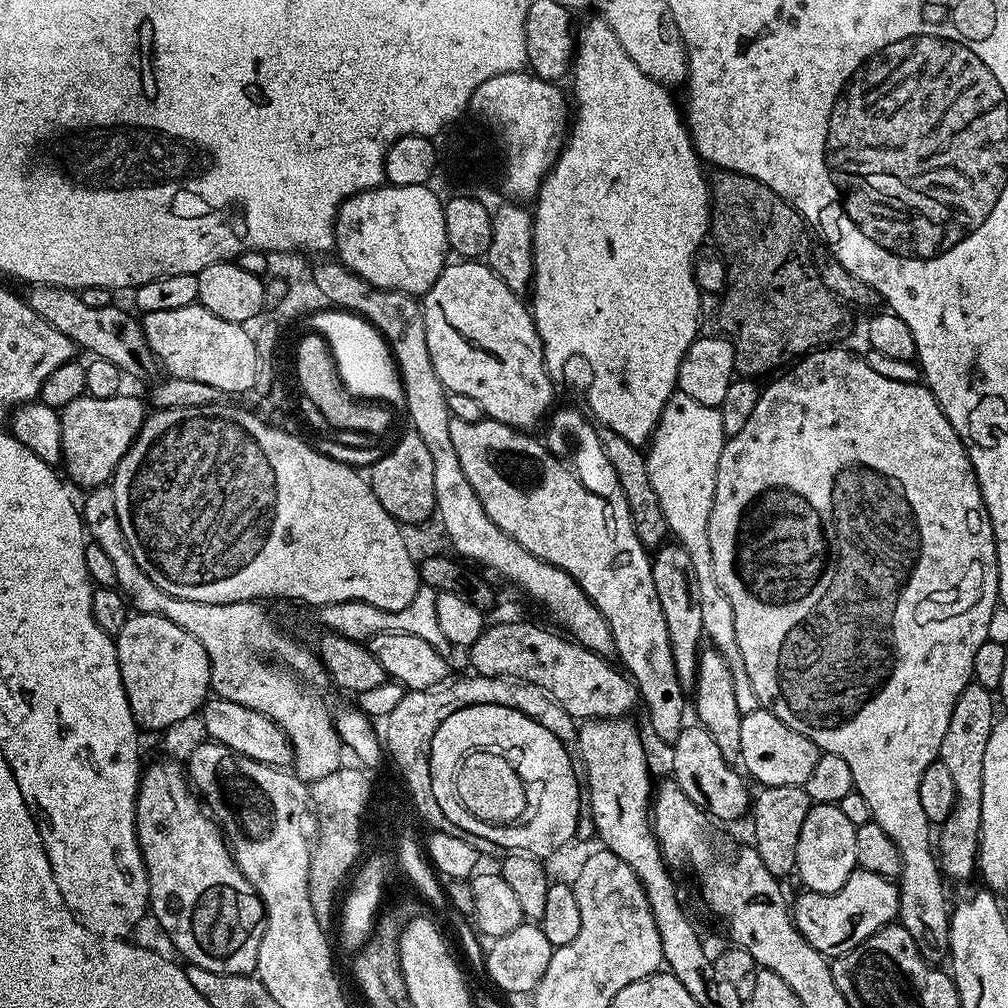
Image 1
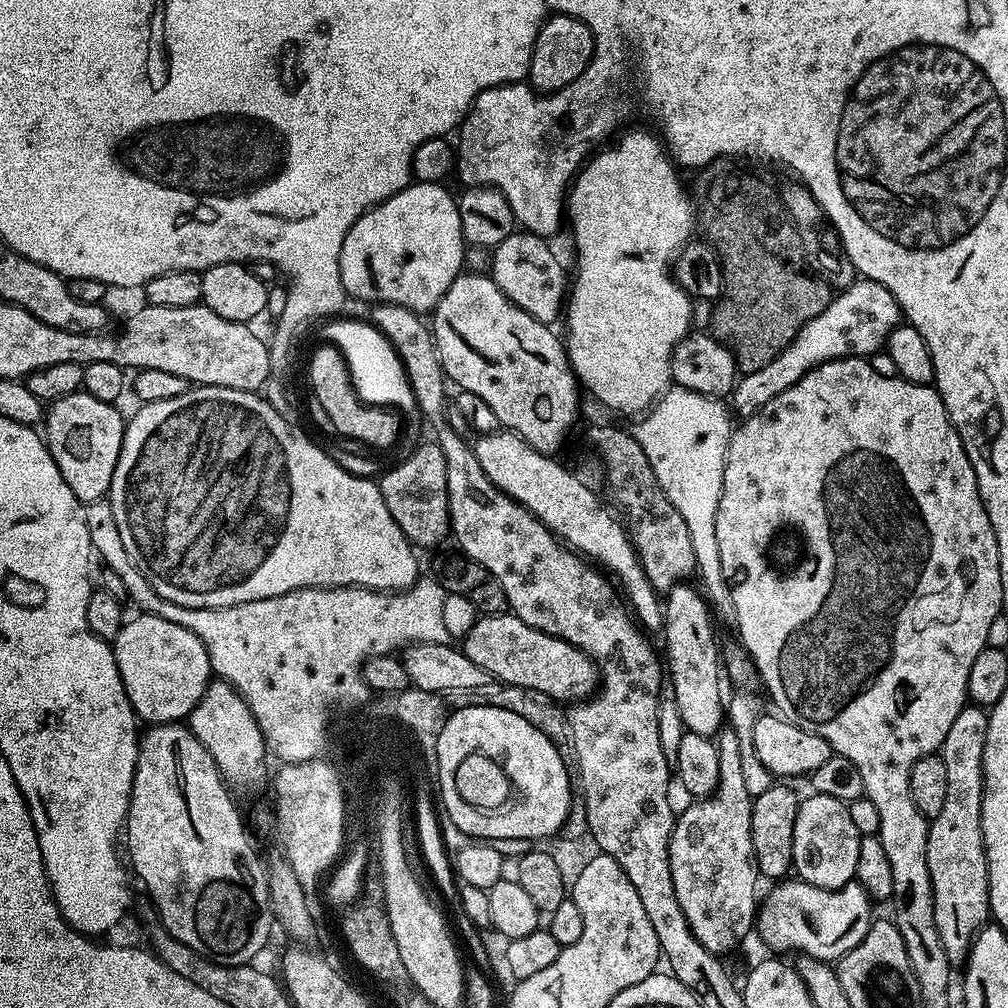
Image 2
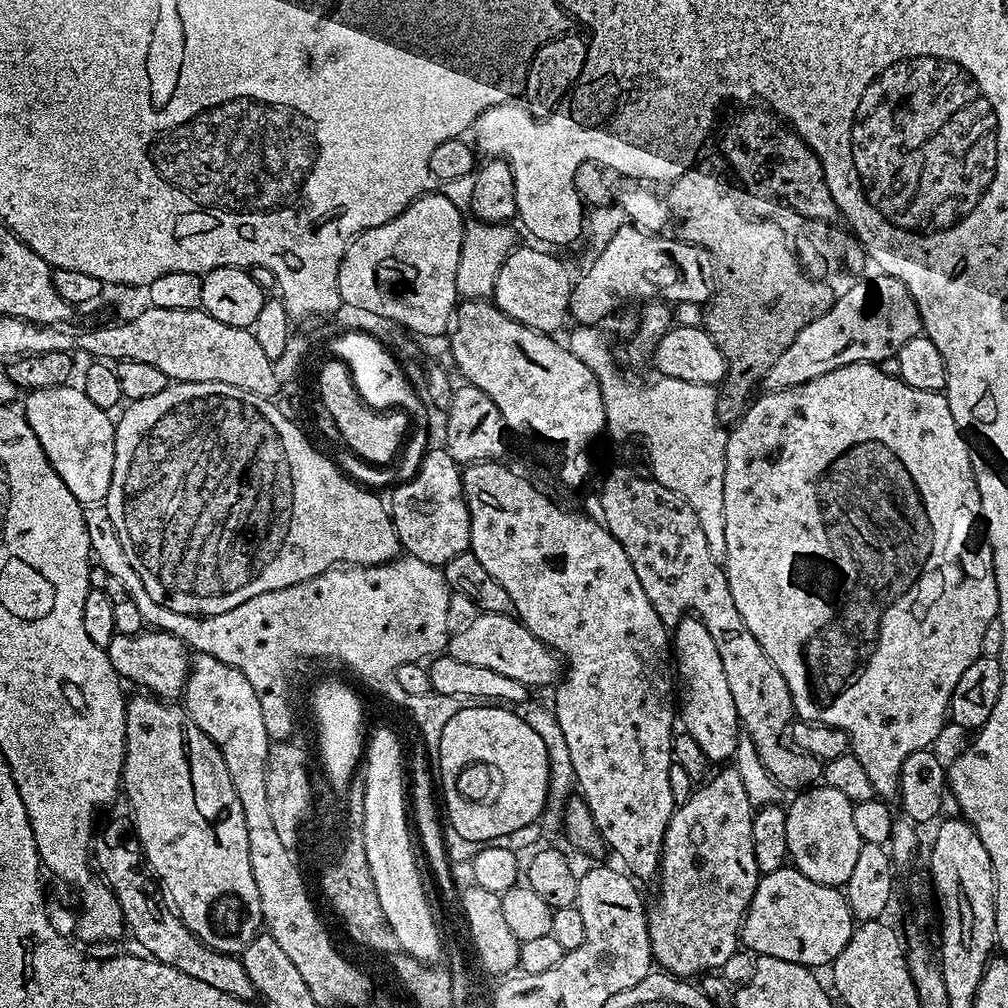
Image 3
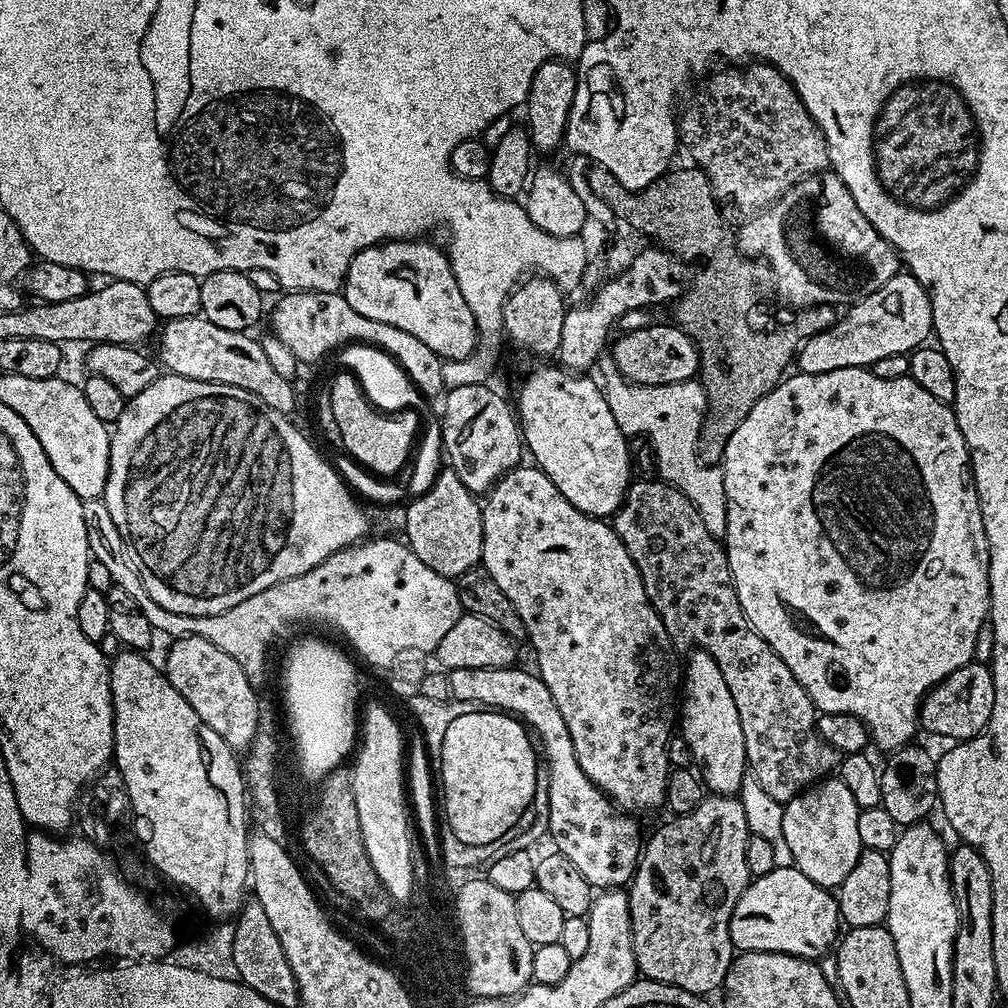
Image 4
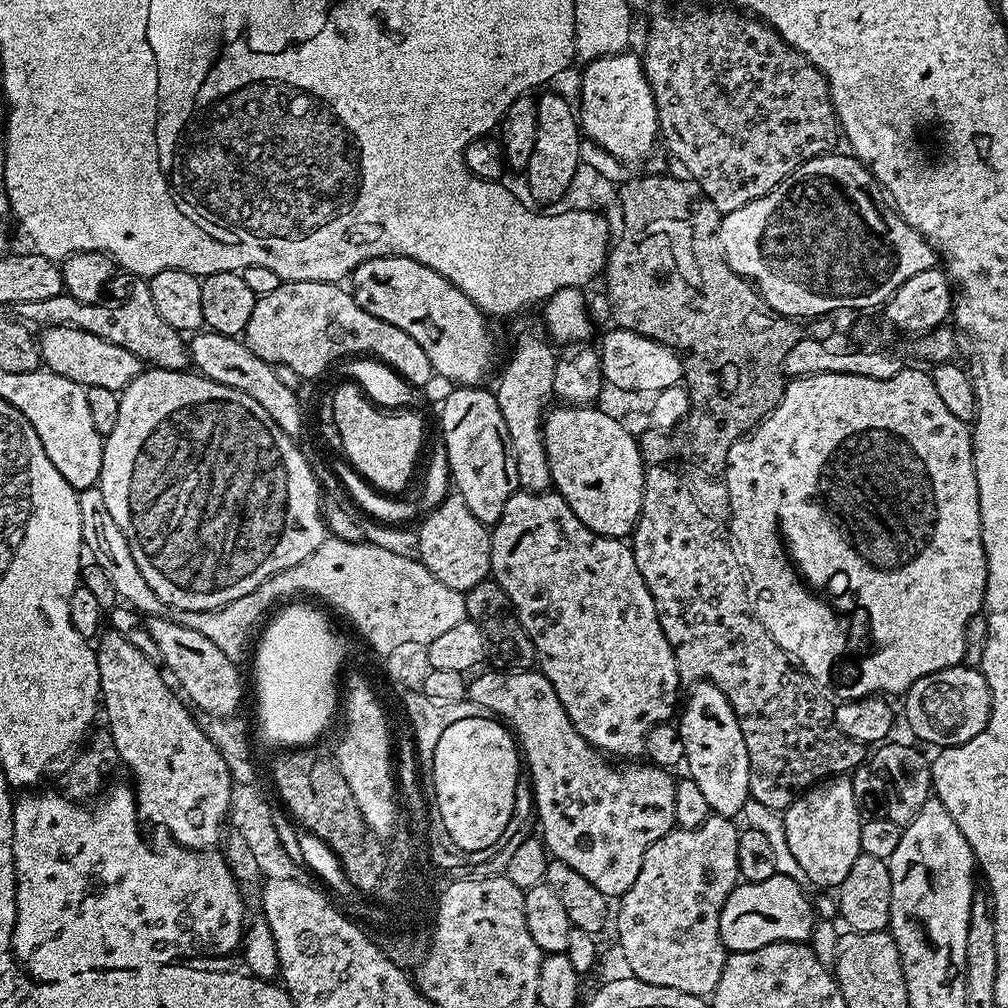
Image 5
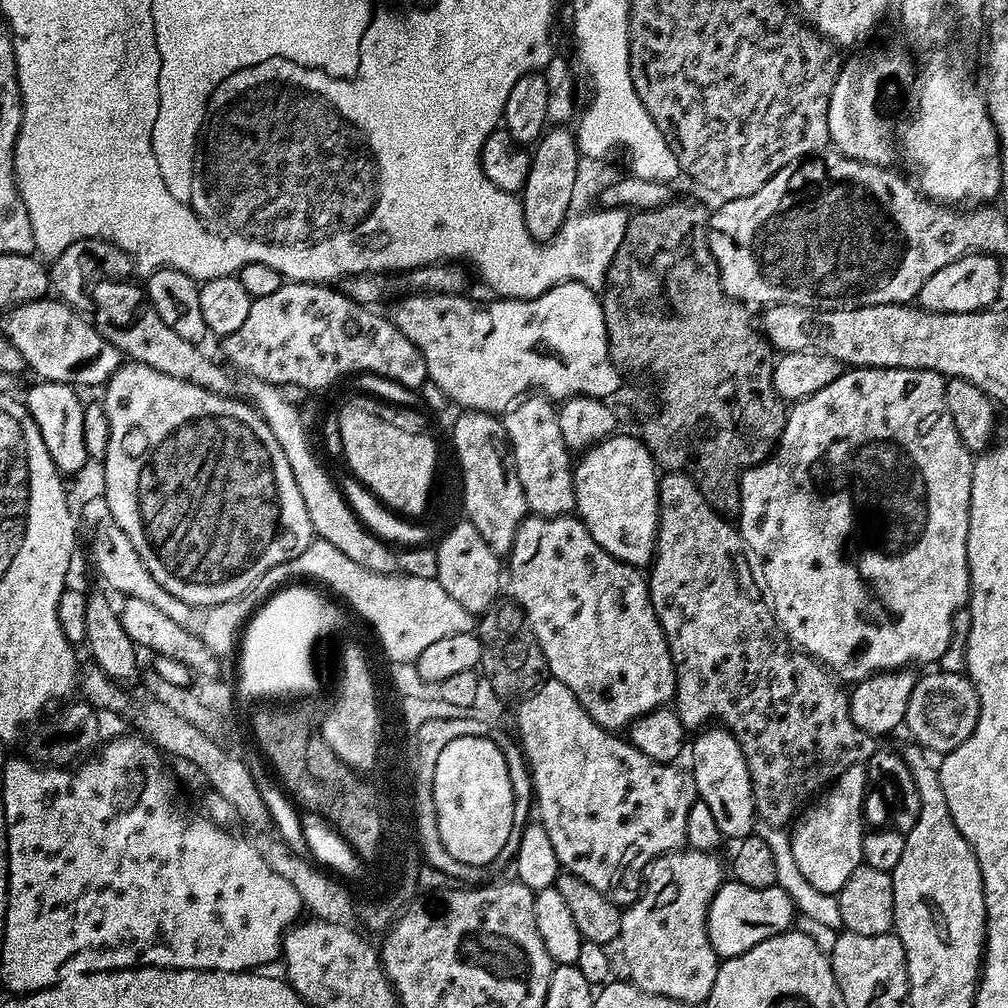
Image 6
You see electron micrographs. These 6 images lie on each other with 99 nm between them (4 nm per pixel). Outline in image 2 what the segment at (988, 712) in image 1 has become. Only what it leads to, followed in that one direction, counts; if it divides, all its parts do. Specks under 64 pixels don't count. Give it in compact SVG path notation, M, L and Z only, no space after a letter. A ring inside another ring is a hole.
M965 706L950 725L938 755L946 762L946 802L937 816L931 817L926 842L926 866L930 866L930 882L934 894L934 926L942 938L942 950L953 966L968 959L972 939L990 920L988 906L988 863L982 838L982 798L984 797L984 747L988 729L988 712L980 706Z

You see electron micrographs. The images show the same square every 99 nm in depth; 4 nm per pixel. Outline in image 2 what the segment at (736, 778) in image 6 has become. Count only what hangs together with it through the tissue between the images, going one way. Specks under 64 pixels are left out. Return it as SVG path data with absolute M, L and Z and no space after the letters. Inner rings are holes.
M688 582L676 584L662 600L662 637L664 648L668 651L666 672L672 675L670 696L676 701L685 729L712 738L721 731L726 720L726 704L722 698L720 701L722 652L716 649L716 632L712 629L709 601L700 592L696 593L692 586Z

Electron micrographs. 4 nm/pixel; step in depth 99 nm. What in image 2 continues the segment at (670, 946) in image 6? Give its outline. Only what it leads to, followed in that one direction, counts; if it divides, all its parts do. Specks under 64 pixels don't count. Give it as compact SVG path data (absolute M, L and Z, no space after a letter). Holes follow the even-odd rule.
M725 727L715 737L718 754L718 774L720 781L711 796L696 798L684 813L675 817L672 826L672 837L668 847L670 858L670 878L674 878L674 892L678 894L678 904L682 906L682 914L686 914L686 922L706 946L706 950L717 954L725 954L736 948L753 931L758 915L758 896L756 891L762 885L762 877L758 870L758 862L754 854L752 841L752 801L754 797L747 792L745 777L741 771L741 755L738 748L738 737L732 727Z

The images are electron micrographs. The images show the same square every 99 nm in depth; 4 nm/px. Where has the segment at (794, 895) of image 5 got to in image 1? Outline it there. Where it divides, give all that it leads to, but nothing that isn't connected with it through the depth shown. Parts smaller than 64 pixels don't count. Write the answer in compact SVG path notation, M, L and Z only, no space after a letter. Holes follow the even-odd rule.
M857 867L846 886L834 894L805 891L794 900L792 918L796 929L824 956L839 958L854 950L879 928L887 928L900 914L900 889L889 877Z

